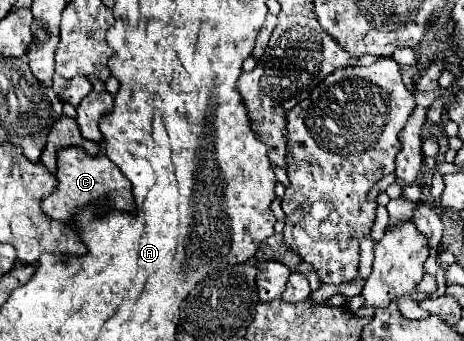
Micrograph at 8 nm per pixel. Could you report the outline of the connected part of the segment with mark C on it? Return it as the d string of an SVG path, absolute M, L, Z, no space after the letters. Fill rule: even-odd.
M74 146L64 148L58 152L58 174L56 174L56 178L58 178L58 186L48 198L44 198L42 208L50 218L54 218L54 220L58 220L70 228L74 228L74 216L80 210L84 210L86 206L96 206L98 200L108 198L108 196L110 196L110 204L104 206L104 214L108 210L122 210L122 212L132 214L132 216L136 214L130 182L124 178L120 168L114 162L110 162L104 154L100 154L100 160L98 160L98 156L96 158L86 156L82 148L74 148Z

